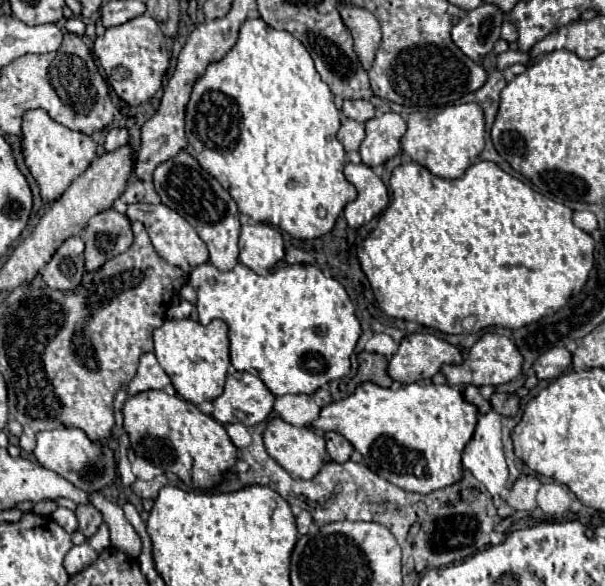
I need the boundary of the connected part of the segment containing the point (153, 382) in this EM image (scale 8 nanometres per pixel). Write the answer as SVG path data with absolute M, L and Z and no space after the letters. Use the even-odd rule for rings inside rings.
M145 353L145 355L141 355L141 363L139 363L139 369L137 369L137 375L127 385L127 393L129 395L137 395L137 393L149 391L149 389L163 389L169 383L171 383L171 379L161 369L161 365L157 363L155 355L153 353Z

